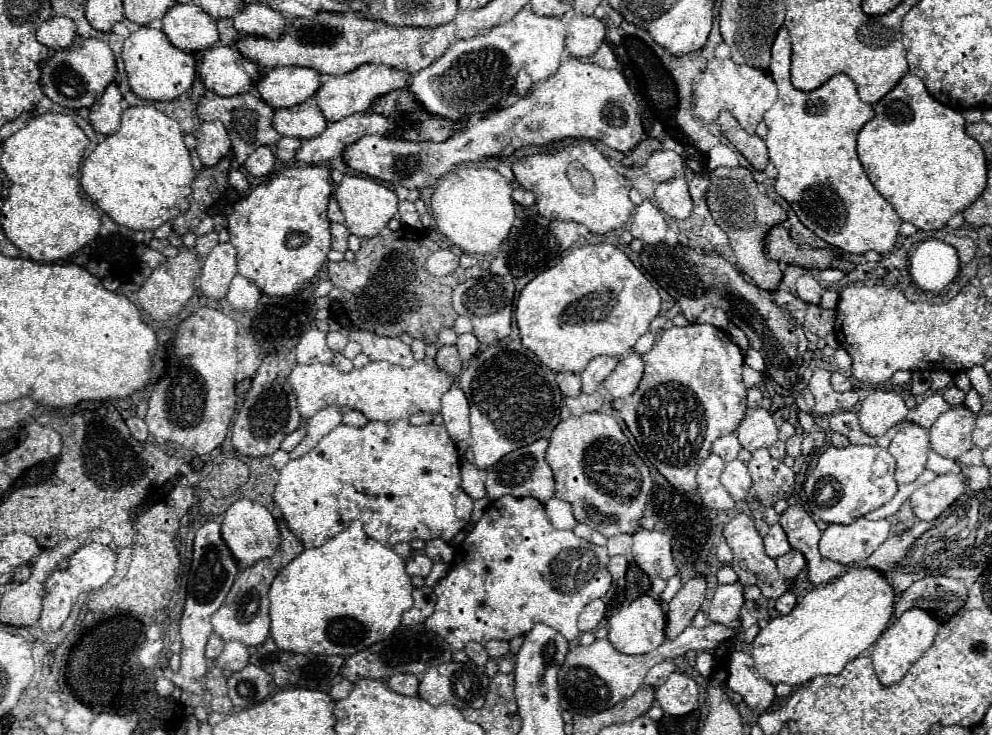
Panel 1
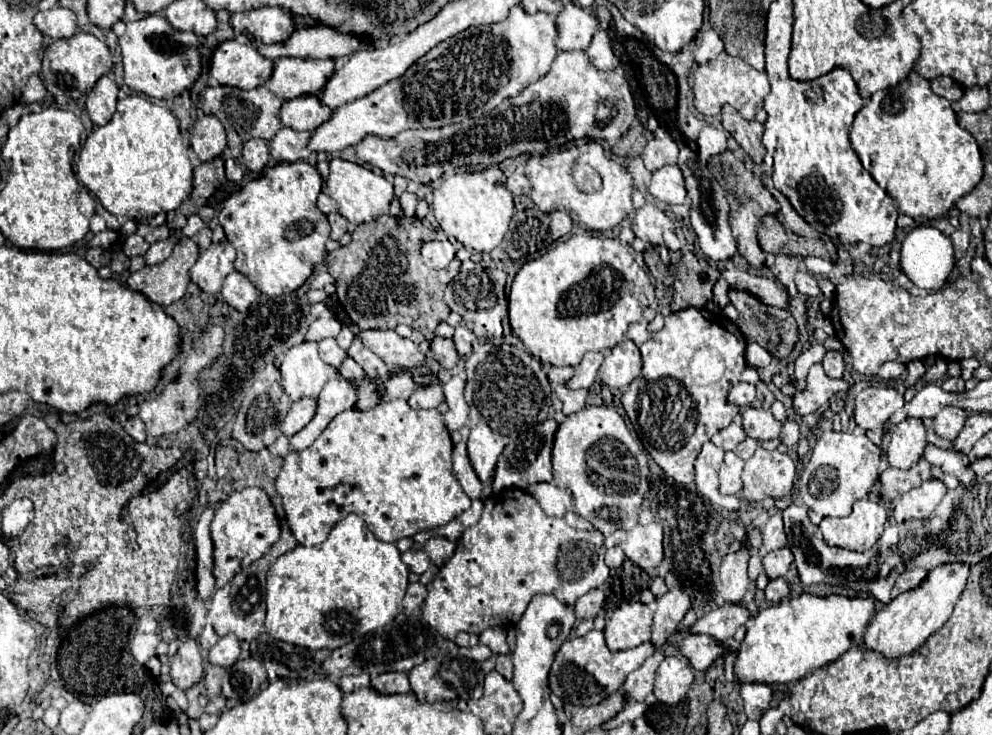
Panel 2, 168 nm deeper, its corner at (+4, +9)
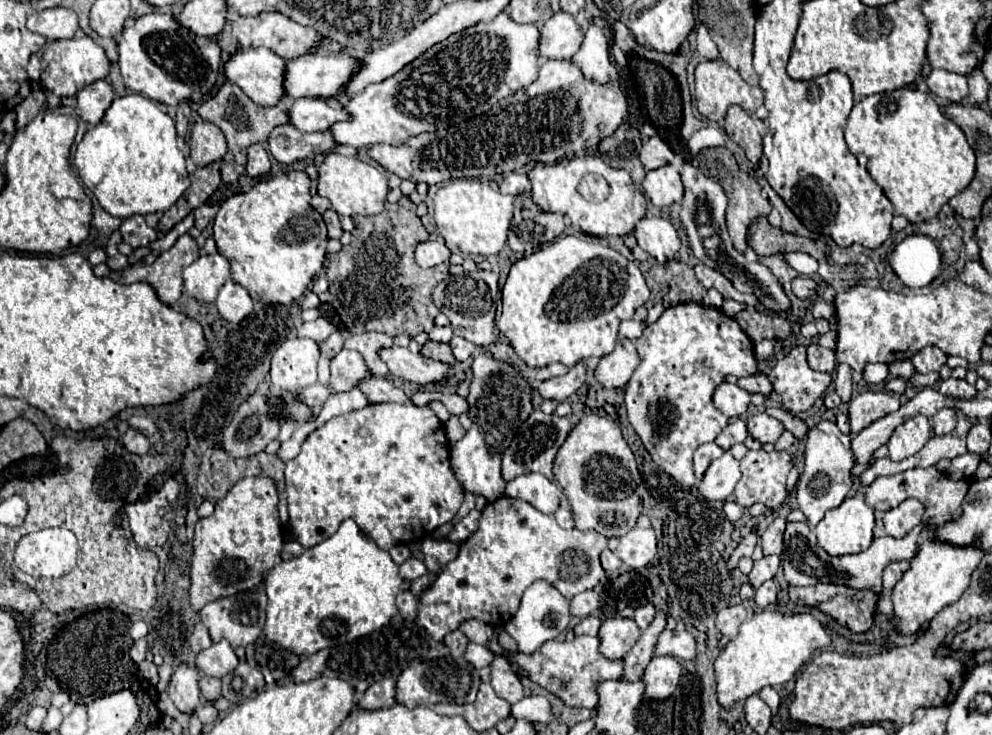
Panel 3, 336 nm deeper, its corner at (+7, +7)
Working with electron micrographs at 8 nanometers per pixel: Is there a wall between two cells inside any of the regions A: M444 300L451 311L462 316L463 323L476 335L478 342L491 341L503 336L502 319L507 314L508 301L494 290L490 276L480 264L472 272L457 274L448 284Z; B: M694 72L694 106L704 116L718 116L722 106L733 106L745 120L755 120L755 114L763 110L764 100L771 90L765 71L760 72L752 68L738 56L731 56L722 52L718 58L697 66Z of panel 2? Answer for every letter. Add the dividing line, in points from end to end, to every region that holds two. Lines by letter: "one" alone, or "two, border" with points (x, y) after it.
A: one
B: one

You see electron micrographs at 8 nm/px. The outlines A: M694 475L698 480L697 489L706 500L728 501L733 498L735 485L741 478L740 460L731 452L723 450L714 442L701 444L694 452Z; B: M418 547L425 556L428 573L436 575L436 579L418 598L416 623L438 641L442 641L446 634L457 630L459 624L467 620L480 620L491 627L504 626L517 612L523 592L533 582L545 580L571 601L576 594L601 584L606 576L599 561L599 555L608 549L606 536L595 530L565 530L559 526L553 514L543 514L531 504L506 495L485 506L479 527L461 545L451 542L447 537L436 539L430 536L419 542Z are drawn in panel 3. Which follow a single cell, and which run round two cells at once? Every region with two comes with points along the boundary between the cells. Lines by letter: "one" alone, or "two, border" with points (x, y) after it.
A: two, border (725, 451), (704, 470), (699, 481)
B: two, border (460, 545), (458, 553), (436, 575)

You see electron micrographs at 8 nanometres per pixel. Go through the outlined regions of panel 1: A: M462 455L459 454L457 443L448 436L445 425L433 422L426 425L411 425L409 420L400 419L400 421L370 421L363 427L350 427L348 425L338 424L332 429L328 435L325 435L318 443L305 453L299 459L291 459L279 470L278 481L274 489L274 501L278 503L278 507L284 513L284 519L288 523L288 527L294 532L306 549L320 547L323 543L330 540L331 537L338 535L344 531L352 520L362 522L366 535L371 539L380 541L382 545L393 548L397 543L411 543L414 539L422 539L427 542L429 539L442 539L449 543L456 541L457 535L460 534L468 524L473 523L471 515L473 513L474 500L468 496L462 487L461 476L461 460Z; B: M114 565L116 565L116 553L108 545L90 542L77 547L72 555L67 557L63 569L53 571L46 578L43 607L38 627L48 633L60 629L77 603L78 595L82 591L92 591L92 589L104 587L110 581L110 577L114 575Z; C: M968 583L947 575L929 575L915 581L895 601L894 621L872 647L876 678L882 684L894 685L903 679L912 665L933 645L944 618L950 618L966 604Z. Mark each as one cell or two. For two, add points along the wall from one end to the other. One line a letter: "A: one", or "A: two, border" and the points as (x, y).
A: one
B: one
C: two, border (945, 617), (938, 611), (914, 606), (908, 608), (894, 620)

